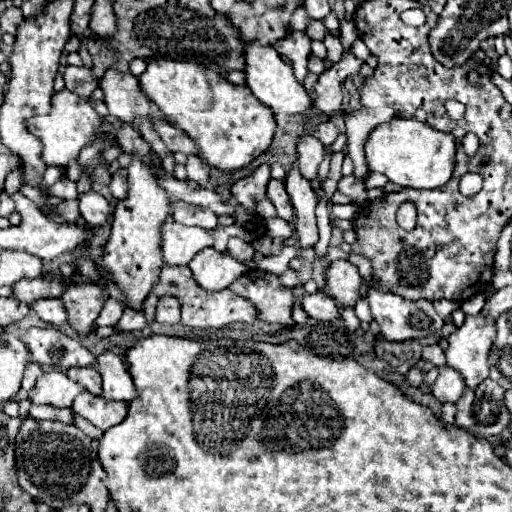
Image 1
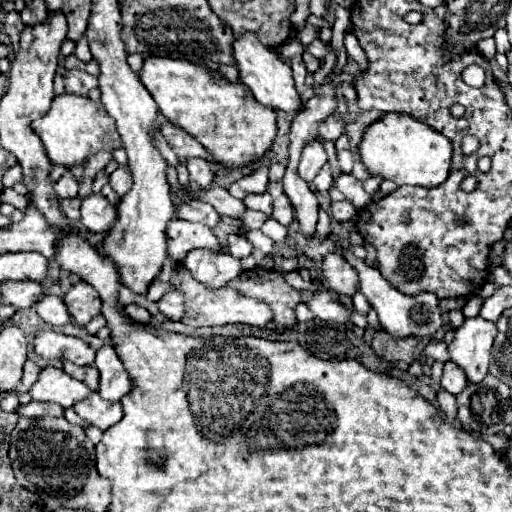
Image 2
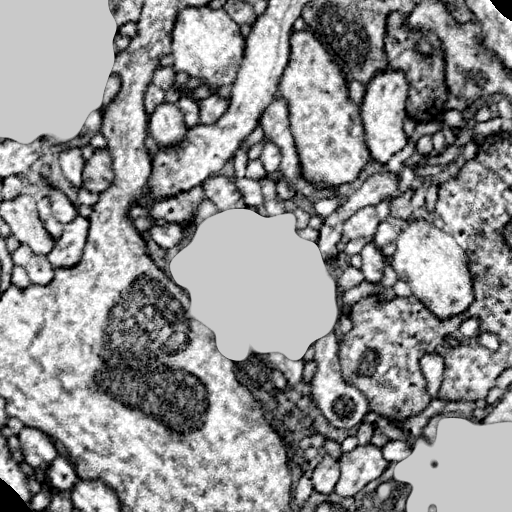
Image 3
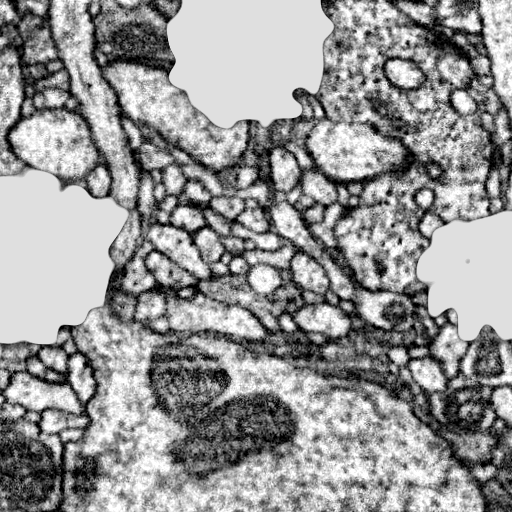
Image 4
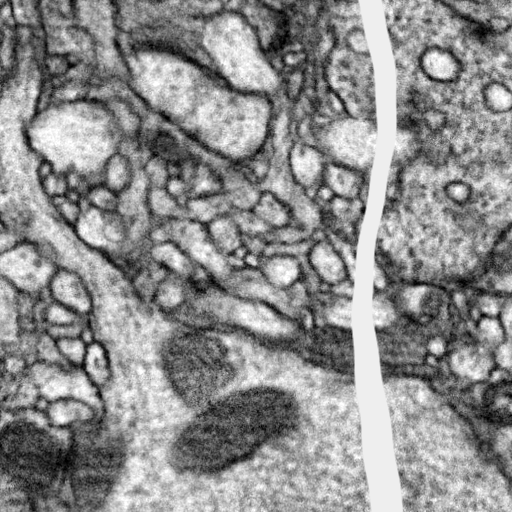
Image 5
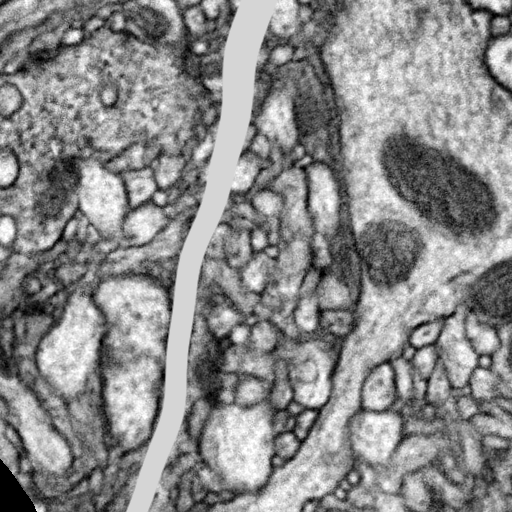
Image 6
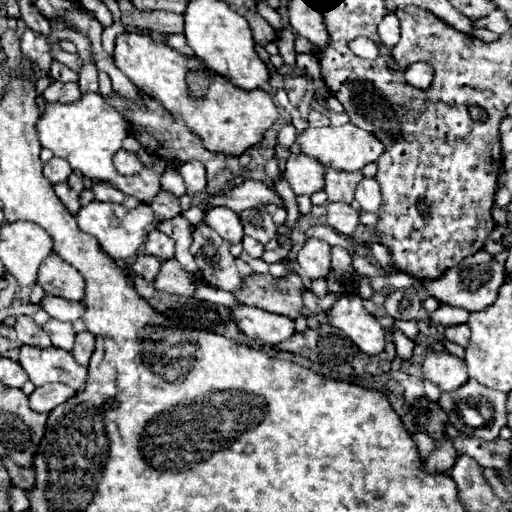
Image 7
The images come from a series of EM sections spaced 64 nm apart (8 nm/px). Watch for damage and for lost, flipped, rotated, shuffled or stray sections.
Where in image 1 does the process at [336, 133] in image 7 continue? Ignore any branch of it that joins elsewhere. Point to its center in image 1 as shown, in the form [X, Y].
[408, 153]

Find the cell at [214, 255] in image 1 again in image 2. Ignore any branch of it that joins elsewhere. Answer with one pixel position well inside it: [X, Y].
[213, 270]

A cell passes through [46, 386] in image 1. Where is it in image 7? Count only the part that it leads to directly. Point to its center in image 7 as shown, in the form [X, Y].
[43, 365]

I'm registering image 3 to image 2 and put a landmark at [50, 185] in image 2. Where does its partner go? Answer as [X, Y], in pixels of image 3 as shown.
[150, 65]

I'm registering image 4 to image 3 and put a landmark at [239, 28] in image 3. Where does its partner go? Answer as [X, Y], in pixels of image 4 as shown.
[61, 108]

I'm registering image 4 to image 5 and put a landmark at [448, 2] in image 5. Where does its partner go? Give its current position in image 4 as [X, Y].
[408, 9]

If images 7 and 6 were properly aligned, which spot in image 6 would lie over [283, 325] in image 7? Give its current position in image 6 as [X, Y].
[313, 173]

